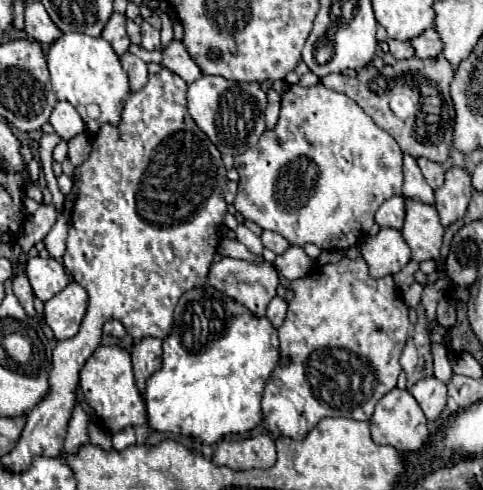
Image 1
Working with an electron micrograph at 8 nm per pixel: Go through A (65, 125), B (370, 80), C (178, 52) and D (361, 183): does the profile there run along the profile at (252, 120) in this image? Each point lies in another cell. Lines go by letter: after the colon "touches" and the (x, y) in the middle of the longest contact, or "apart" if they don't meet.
A: apart
B: apart
C: touches (196, 80)
D: touches (250, 146)

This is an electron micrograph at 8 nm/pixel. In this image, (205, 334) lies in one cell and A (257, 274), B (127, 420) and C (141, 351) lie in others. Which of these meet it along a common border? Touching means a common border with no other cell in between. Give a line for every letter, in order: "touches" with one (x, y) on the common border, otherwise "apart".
A: touches (235, 300)
B: touches (145, 409)
C: touches (156, 370)

